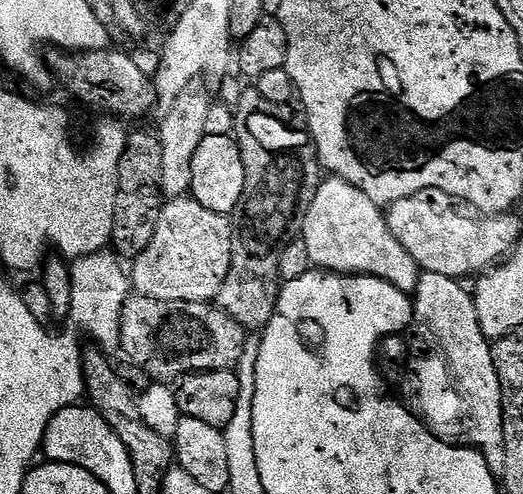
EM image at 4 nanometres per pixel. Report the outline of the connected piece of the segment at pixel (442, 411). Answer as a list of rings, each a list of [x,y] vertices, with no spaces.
[[[423,271],[419,277],[419,283],[413,292],[413,317],[407,330],[402,332],[403,352],[399,355],[399,391],[402,402],[406,404],[412,412],[417,413],[418,418],[422,419],[434,435],[438,435],[445,443],[450,443],[456,447],[471,447],[479,451],[485,457],[485,461],[491,467],[492,471],[502,472],[505,465],[505,433],[504,433],[504,413],[503,413],[503,394],[501,393],[501,381],[497,377],[495,368],[495,352],[493,350],[492,340],[487,339],[477,321],[477,309],[472,292],[463,288],[464,284],[457,279],[441,277],[441,273],[429,273]]]

